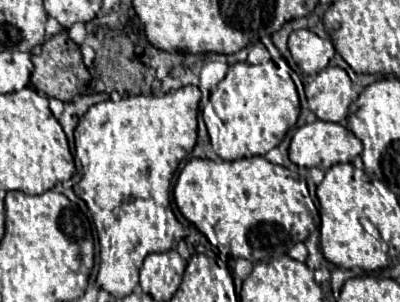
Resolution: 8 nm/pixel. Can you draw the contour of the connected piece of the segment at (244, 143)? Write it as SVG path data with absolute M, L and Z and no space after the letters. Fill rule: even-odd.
M270 56L270 60L262 64L248 64L245 60L230 66L226 78L211 93L209 103L201 111L214 152L222 160L264 156L268 150L278 146L290 128L296 125L301 111L300 100L306 98L302 92L305 93L302 81L282 57L279 62Z

